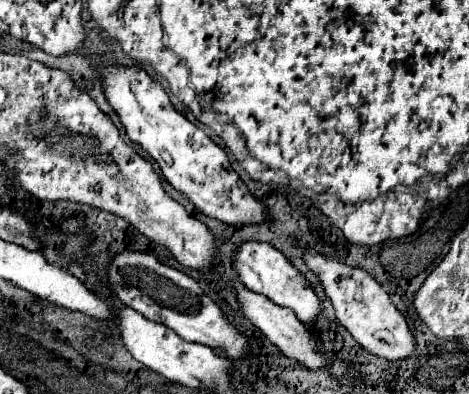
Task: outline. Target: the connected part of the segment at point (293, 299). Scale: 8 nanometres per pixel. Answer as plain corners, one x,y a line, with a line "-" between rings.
242,243
238,247
238,253
234,257
234,269
240,275
240,281
254,293
266,295
270,301
274,301
280,307
290,307
302,323
314,323
320,319
322,303
312,289
310,281
292,265
290,259
286,259
278,249
274,249
270,243

